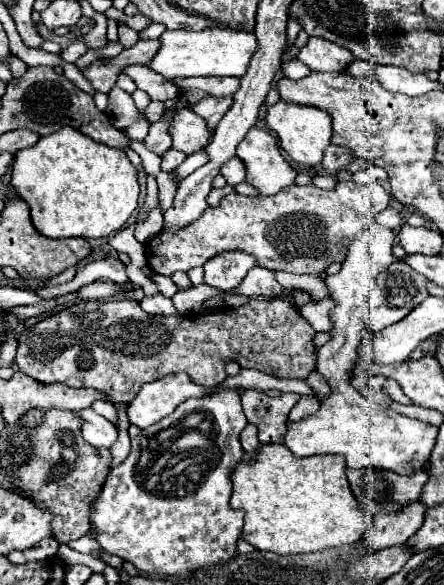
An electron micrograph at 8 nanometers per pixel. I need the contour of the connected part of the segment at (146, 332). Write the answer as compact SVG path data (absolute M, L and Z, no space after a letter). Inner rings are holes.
M124 299L124 301L78 301L70 307L64 307L62 311L42 319L40 323L28 327L22 331L22 335L18 337L18 353L16 353L16 363L20 367L22 373L30 375L32 379L40 381L40 383L66 383L70 387L90 387L90 389L96 389L100 391L108 401L112 401L116 407L120 403L130 403L136 393L140 391L140 387L144 383L150 383L150 381L156 381L156 379L162 379L164 375L168 373L176 373L176 371L186 371L190 375L190 379L194 383L200 383L204 387L212 387L212 385L218 385L226 379L226 371L224 371L224 363L228 359L234 359L236 363L240 363L240 367L250 367L250 369L260 369L264 373L278 373L280 379L306 379L308 373L312 369L316 369L316 361L314 361L314 345L312 345L312 337L314 337L314 329L310 327L310 323L300 315L300 311L296 309L296 305L290 301L290 299L250 299L250 303L238 307L238 309L216 309L216 311L206 311L206 313L200 313L200 315L190 315L190 317L158 317L158 315L146 315L142 313L140 305L136 301L130 301L130 299Z

